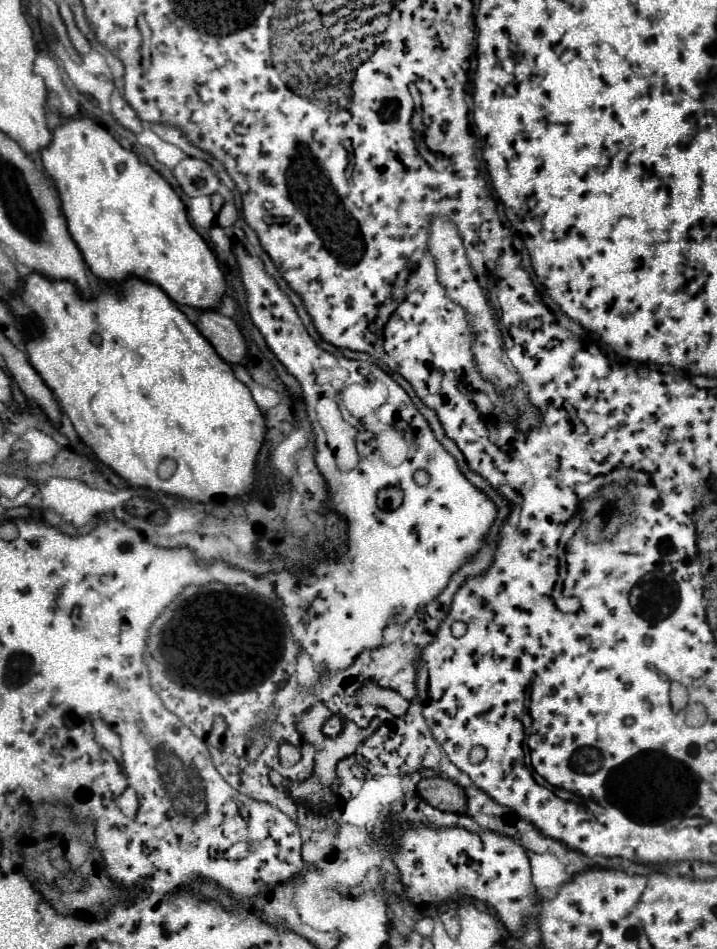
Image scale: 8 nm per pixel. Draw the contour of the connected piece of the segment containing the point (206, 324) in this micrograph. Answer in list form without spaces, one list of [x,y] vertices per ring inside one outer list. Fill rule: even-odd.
[[[206,310],[206,312],[200,312],[196,326],[228,364],[232,366],[242,364],[242,360],[248,354],[248,346],[242,332],[234,324],[234,320],[222,316],[216,310]]]

